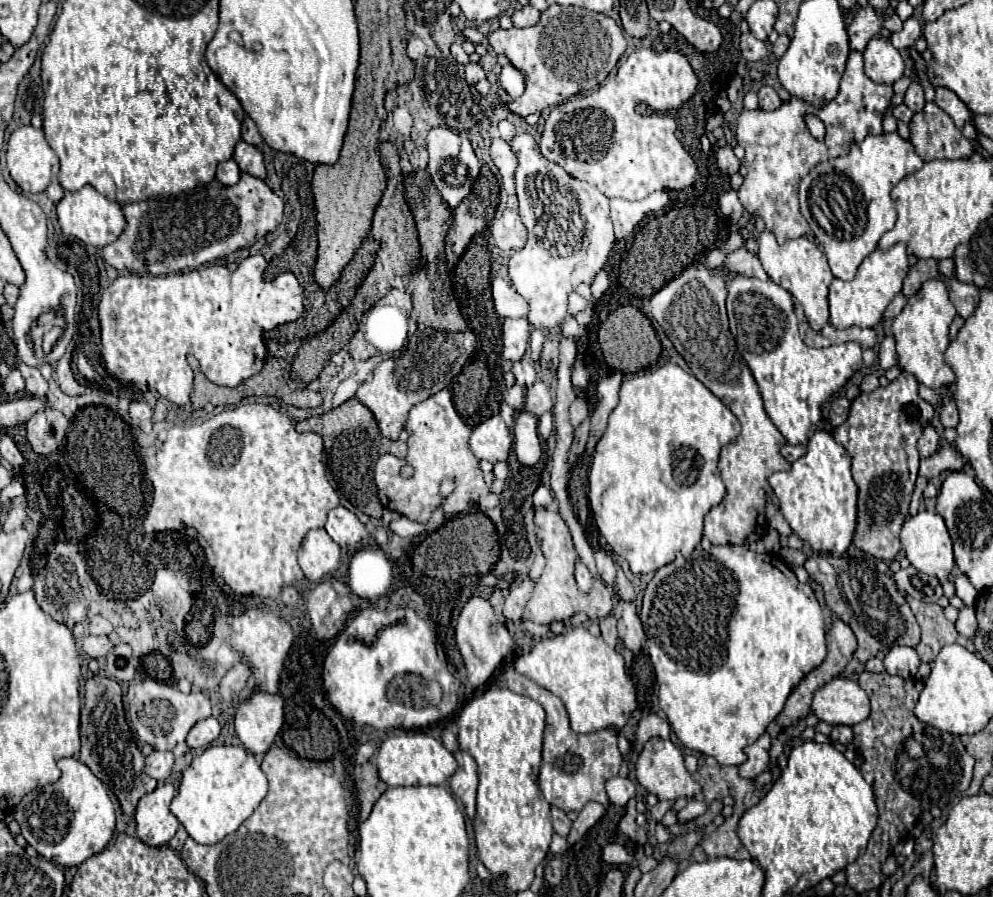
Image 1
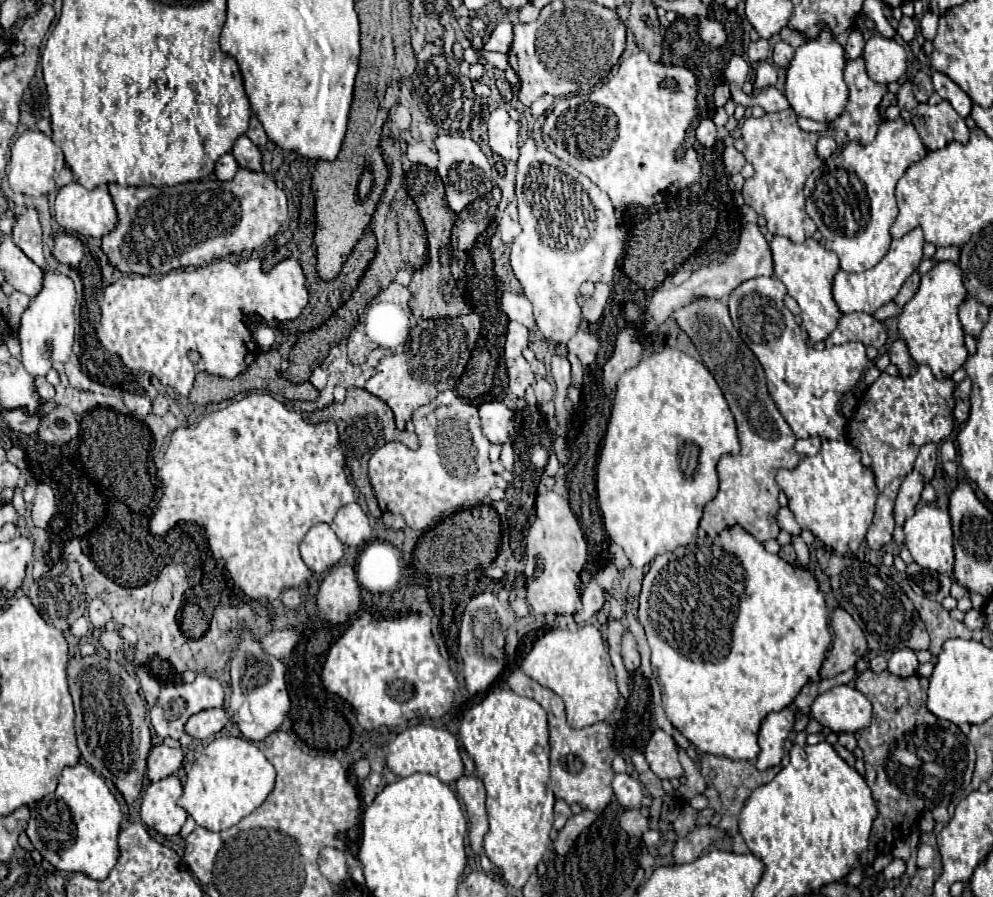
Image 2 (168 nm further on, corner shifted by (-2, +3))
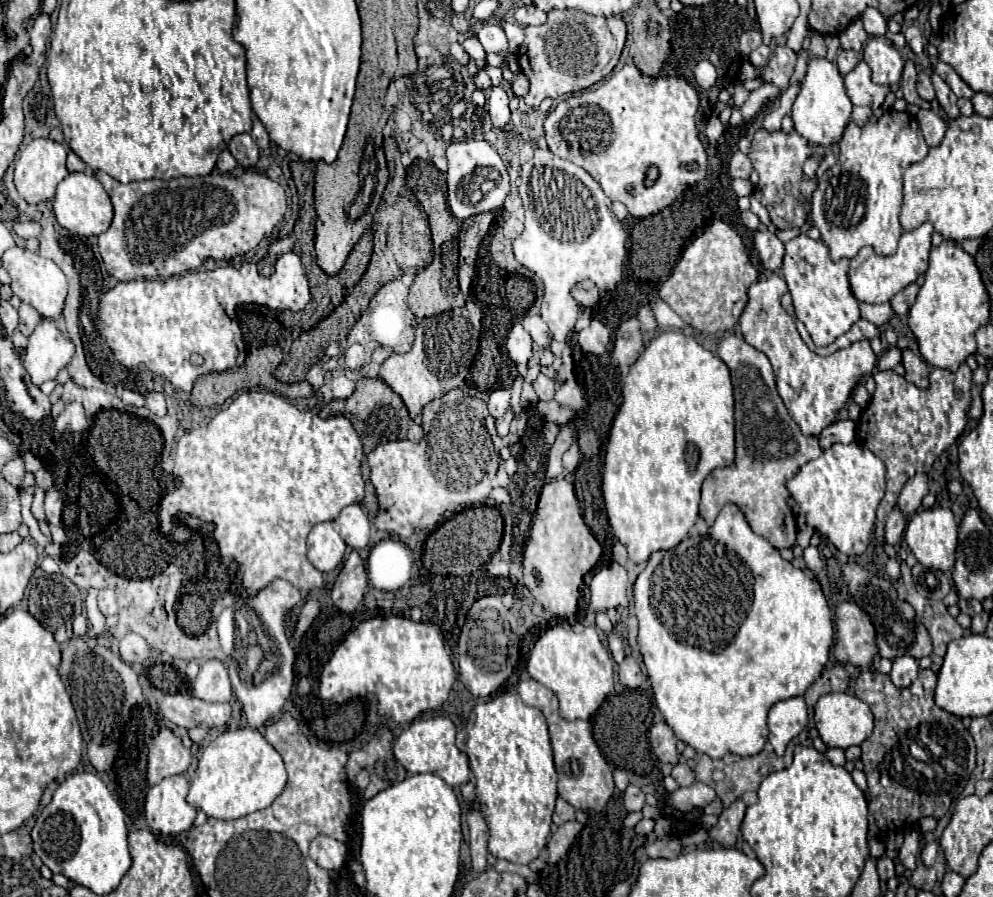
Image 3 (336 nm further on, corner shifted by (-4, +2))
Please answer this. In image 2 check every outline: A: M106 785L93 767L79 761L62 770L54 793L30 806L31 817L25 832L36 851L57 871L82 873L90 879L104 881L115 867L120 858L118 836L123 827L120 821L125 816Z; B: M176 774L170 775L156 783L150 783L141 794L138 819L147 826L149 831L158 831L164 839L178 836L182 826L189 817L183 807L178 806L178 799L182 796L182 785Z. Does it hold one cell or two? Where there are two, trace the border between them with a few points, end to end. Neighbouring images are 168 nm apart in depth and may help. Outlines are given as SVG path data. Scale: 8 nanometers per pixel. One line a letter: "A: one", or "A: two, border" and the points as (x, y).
A: one
B: one

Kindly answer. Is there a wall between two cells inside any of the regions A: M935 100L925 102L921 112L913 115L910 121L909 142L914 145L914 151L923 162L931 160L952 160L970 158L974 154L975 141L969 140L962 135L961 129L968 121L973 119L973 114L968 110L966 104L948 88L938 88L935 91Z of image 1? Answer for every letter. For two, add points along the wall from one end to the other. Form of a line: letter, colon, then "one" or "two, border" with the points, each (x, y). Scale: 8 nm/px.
A: two, border (933, 102), (948, 115), (960, 129)

